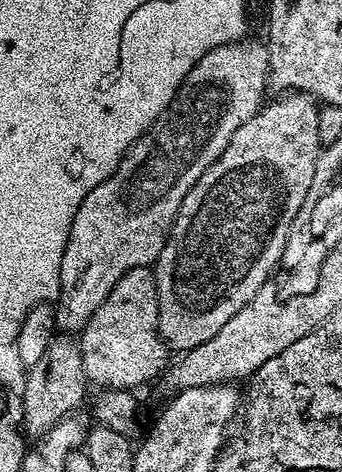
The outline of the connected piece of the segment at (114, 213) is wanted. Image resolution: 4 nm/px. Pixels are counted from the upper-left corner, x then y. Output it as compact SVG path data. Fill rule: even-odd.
M244 37L240 39L238 43L226 43L217 49L213 49L209 53L205 53L205 57L201 57L201 61L185 77L185 81L177 89L173 101L161 113L161 117L157 117L157 121L153 121L150 129L123 154L114 173L105 181L101 181L101 185L97 185L97 189L93 189L89 193L89 197L85 197L85 201L81 201L81 205L73 217L73 225L69 229L65 253L61 257L59 293L53 303L55 308L55 325L60 332L83 332L85 325L89 321L89 317L93 317L93 313L97 313L101 301L105 301L105 297L109 297L113 285L117 285L117 281L121 281L121 277L125 277L125 273L129 273L129 269L133 269L134 267L151 267L152 264L154 264L161 253L161 249L165 245L167 234L171 232L171 226L175 224L175 218L181 209L181 201L185 201L185 193L189 193L189 189L193 189L193 185L197 185L201 173L205 173L205 169L209 169L209 165L213 165L213 161L217 161L217 157L221 157L221 153L225 153L225 145L229 145L233 133L237 133L237 129L241 129L241 125L245 125L245 121L249 121L249 117L253 117L259 111L260 107L263 106L265 102L265 96L263 96L263 94L268 94L269 91L268 73L269 57L267 56L267 48L260 40L258 43L255 39Z

